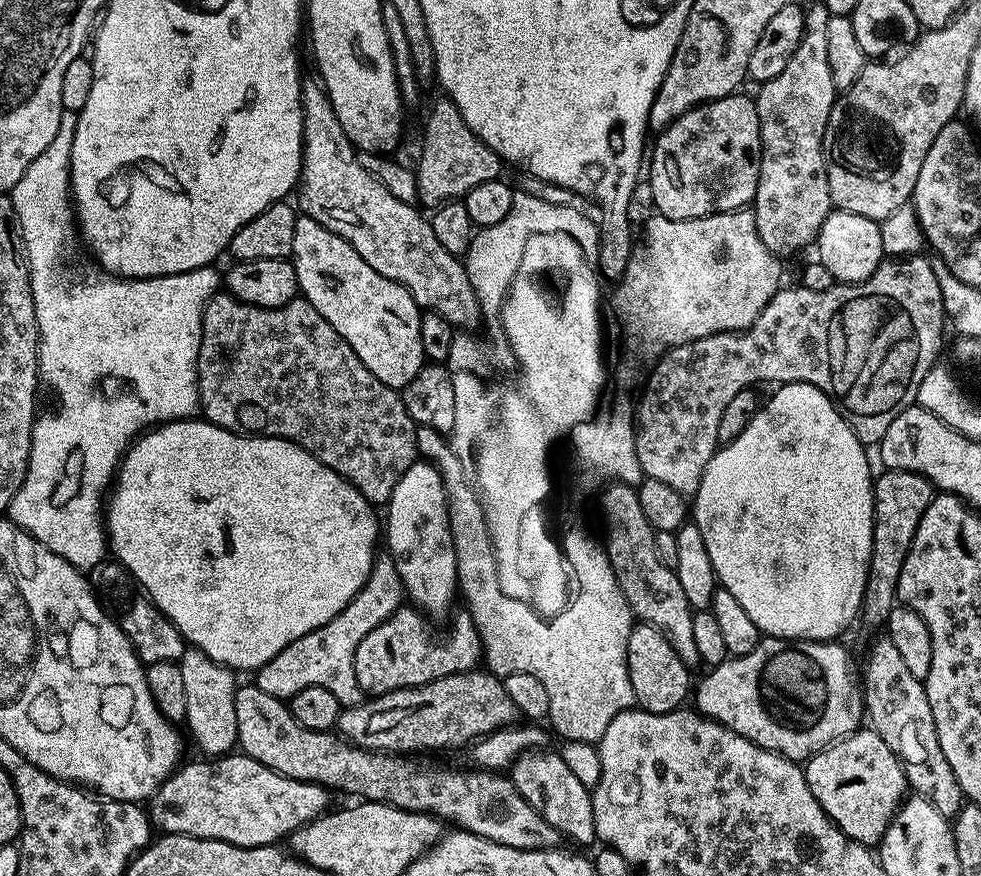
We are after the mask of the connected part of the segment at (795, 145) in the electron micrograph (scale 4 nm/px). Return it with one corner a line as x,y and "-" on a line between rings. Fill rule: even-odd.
822,2
804,8
804,33
802,42
798,42
798,50
794,50
790,62
786,62
782,74
759,85
760,93
755,93
754,96
762,138
758,190
754,201
756,229
758,238
762,238
762,246
766,246
766,250
781,258
792,256
803,248
811,249
822,230
822,222
826,222
826,218
834,211
830,198
830,182
826,174
828,161
824,151
824,133
829,131
828,119
832,116
832,107
835,106
838,96
834,78
830,74
830,58
826,54
826,26
829,15
827,6

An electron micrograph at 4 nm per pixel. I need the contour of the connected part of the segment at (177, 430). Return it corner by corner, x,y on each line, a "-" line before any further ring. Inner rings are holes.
203,418
169,420
167,424
145,431
139,439
128,445
128,451
114,477
114,491
106,500
106,544
111,555
112,552
116,555
113,556
115,563
144,587
143,595
174,624
191,647
202,649
214,662
243,674
260,668
290,642
330,622
364,589
372,561
378,555
376,535
382,532
372,512
375,512
373,505
350,481
330,470
330,466
318,462
318,458
314,458
314,454
305,448
281,436
232,432
229,428
209,424

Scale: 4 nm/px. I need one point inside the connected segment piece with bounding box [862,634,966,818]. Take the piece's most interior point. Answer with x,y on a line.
897,708

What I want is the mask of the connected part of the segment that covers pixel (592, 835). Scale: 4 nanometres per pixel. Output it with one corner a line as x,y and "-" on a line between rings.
533,750
521,752
510,769
510,779
513,786
542,814
554,830
560,832
561,837
573,840
576,844
593,843
596,840
596,827
594,826
594,814
592,813
592,794
589,788
582,786
574,773
568,769
566,762
555,751

